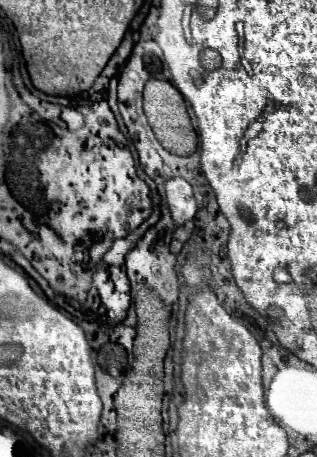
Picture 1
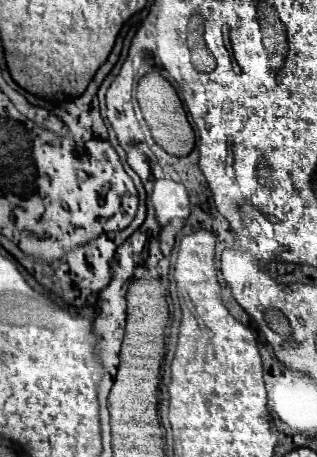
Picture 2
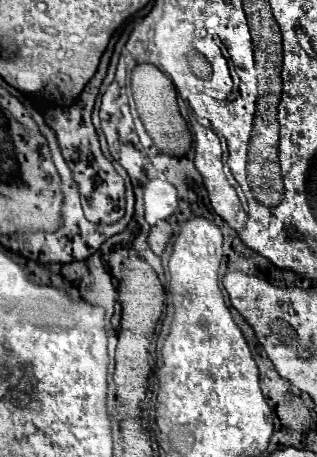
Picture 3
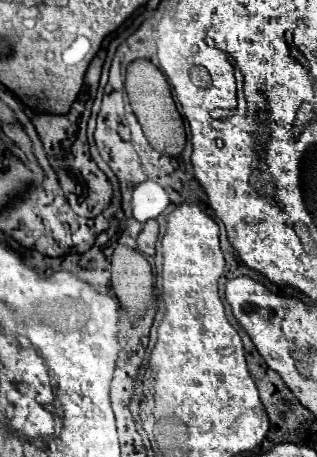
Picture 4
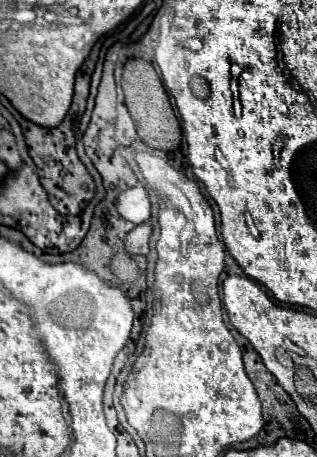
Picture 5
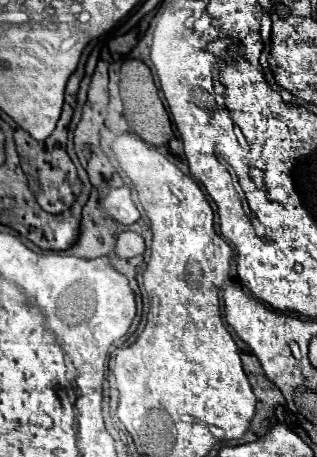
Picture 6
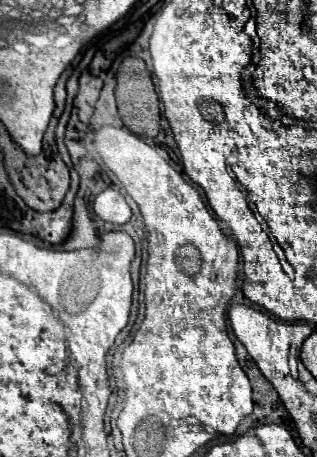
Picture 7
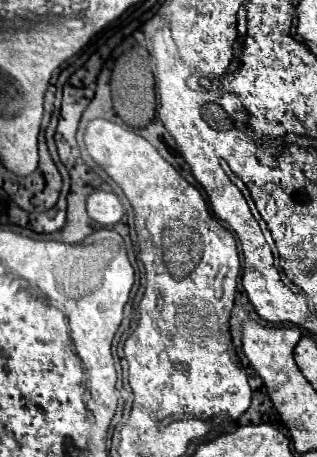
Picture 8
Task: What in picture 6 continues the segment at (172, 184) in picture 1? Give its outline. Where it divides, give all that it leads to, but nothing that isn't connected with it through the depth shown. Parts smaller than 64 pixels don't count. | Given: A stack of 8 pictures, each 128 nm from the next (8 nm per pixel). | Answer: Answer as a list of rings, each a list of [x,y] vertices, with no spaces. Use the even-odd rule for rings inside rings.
[[[126,186],[122,188],[114,188],[106,194],[106,198],[102,200],[102,208],[108,216],[112,216],[114,220],[118,220],[120,224],[134,224],[140,218],[140,212],[136,210],[130,190]]]

